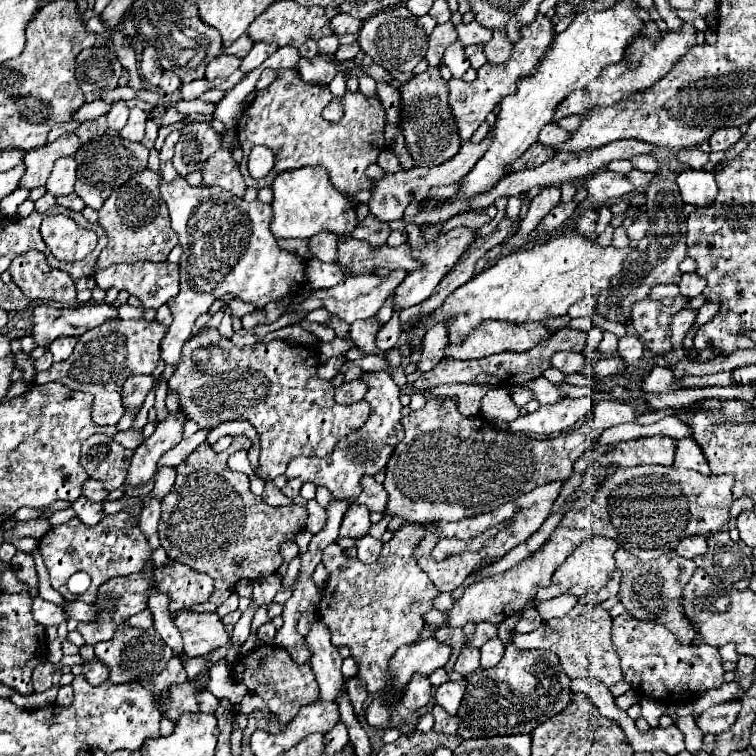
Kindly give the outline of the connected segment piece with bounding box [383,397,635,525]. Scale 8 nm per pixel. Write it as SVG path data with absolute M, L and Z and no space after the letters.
M449 397L429 399L425 407L401 419L405 437L397 443L385 467L383 487L389 493L385 513L425 525L461 521L493 511L539 485L567 481L573 463L597 443L603 429L631 421L635 421L631 403L607 399L593 405L593 419L577 431L561 433L555 439L531 439L523 433L495 429L481 415L461 415L457 403Z

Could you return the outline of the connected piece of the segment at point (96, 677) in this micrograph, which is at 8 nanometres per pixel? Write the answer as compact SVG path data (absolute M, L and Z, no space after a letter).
M91 661L91 663L85 663L83 665L83 677L91 683L91 685L97 685L97 683L103 683L107 679L107 667L99 661Z

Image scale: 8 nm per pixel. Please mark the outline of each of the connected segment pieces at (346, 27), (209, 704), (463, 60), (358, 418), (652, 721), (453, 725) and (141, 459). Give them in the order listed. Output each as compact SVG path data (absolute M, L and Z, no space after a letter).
M341 13L341 15L331 19L331 27L335 33L357 33L363 27L363 21L355 19L353 15Z
M207 690L198 694L197 699L199 702L200 712L206 714L214 714L220 703L220 700Z
M459 41L453 43L453 45L445 51L443 63L449 67L449 71L451 71L451 75L453 75L455 79L461 79L461 77L465 75L465 71L469 69L469 61L467 61L467 57L465 57L465 53L463 53L463 45L461 45Z
M281 339L269 343L257 343L251 347L219 347L219 345L205 345L199 347L191 355L191 365L181 363L173 377L169 379L169 389L177 393L181 411L187 411L187 417L195 421L201 429L215 429L223 421L249 421L259 437L261 437L261 452L259 469L261 477L275 479L277 475L285 473L287 465L295 457L327 457L335 449L339 439L347 437L351 431L363 427L363 421L369 417L367 401L357 401L351 405L339 405L333 401L333 387L329 381L317 375L319 355L315 345L299 345L287 343Z
M641 697L641 717L655 729L659 725L659 717L667 711L665 703L659 699L649 699L649 697Z
M435 705L431 715L435 717L435 725L433 729L439 731L439 733L445 733L445 735L455 735L457 733L457 727L459 727L459 719L457 717L451 717L443 711L443 707Z
M181 413L179 417L169 415L165 421L157 423L155 433L135 449L131 467L125 479L125 493L141 485L147 485L153 479L157 471L157 461L161 459L161 455L167 453L171 447L175 447L183 439L181 433L183 433L185 421L187 421L185 413Z

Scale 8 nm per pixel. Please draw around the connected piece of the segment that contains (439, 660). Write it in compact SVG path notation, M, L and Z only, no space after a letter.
M435 637L399 647L395 651L395 657L391 659L391 675L399 679L397 693L403 691L413 673L431 675L435 669L445 667L449 657L451 657L451 647L443 641L437 641Z

